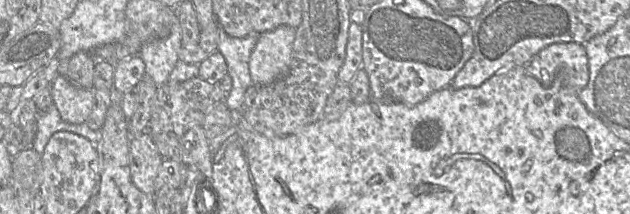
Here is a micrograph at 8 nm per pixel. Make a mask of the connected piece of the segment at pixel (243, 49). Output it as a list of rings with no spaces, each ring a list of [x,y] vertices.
[[[219,29],[218,50],[226,59],[232,88],[224,103],[231,111],[239,110],[246,90],[253,84],[249,71],[249,59],[258,40],[257,34],[236,38]]]

